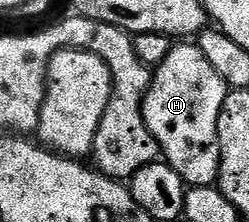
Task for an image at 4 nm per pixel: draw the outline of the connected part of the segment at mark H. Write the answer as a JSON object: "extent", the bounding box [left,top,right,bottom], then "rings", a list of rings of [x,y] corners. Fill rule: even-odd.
{"extent":[141,44,225,187],"rings":[[[177,44],[152,71],[149,91],[141,103],[147,128],[161,146],[164,161],[190,187],[213,186],[221,173],[221,145],[217,135],[219,112],[225,103],[225,81],[211,68],[200,45]]]}

